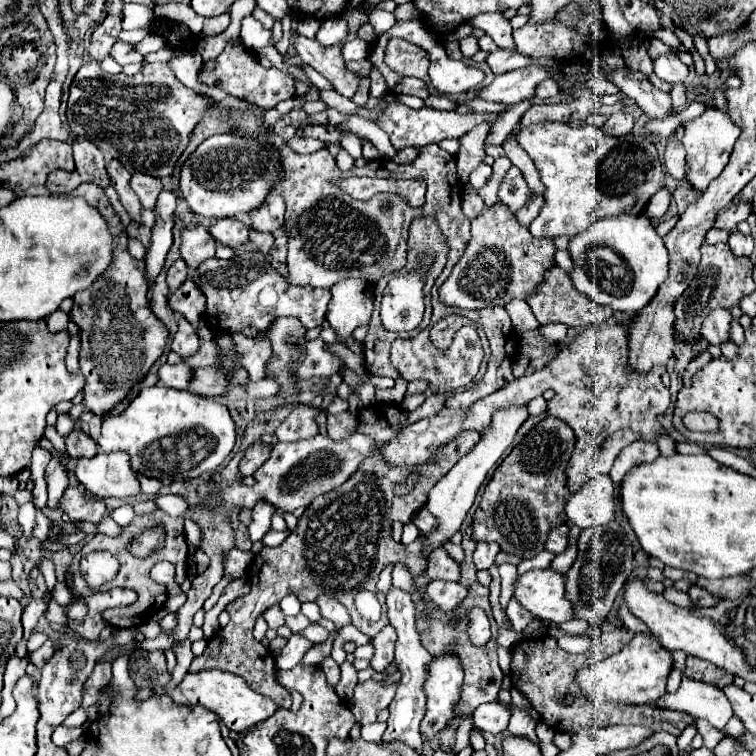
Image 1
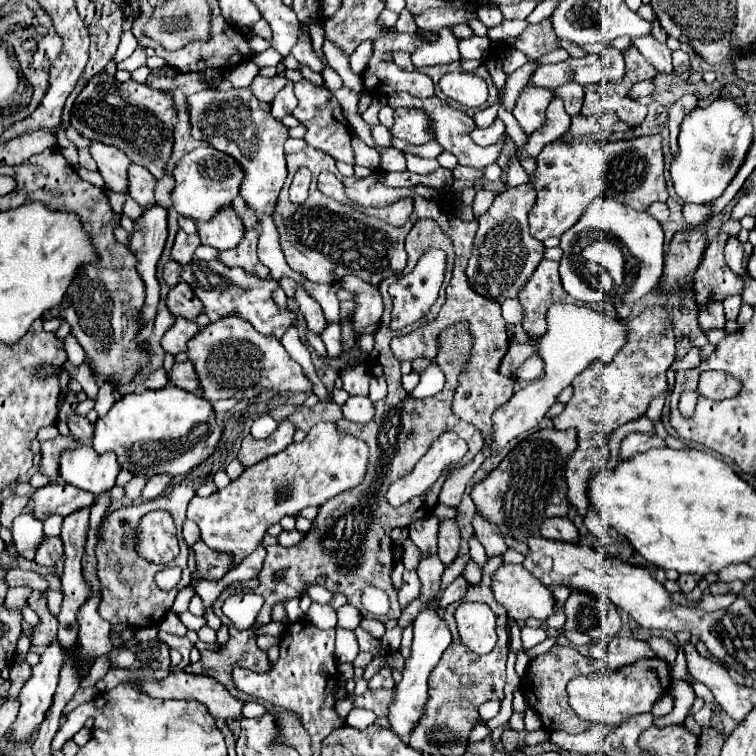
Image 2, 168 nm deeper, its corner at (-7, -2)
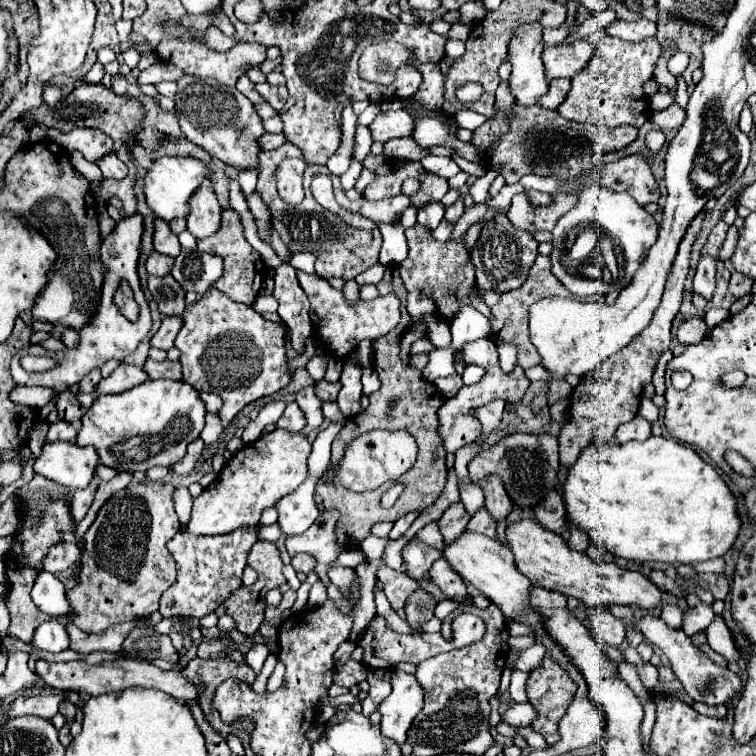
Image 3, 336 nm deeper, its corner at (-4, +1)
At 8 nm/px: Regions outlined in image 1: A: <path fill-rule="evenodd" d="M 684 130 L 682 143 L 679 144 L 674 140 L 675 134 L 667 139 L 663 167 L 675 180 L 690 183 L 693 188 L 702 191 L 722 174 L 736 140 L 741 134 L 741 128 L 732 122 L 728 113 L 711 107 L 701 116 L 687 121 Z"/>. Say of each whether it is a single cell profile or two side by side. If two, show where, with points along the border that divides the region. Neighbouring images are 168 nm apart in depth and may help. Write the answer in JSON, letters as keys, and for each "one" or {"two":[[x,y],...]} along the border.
{"A":{"two":[[682,143],[685,151],[684,168],[688,182]]}}

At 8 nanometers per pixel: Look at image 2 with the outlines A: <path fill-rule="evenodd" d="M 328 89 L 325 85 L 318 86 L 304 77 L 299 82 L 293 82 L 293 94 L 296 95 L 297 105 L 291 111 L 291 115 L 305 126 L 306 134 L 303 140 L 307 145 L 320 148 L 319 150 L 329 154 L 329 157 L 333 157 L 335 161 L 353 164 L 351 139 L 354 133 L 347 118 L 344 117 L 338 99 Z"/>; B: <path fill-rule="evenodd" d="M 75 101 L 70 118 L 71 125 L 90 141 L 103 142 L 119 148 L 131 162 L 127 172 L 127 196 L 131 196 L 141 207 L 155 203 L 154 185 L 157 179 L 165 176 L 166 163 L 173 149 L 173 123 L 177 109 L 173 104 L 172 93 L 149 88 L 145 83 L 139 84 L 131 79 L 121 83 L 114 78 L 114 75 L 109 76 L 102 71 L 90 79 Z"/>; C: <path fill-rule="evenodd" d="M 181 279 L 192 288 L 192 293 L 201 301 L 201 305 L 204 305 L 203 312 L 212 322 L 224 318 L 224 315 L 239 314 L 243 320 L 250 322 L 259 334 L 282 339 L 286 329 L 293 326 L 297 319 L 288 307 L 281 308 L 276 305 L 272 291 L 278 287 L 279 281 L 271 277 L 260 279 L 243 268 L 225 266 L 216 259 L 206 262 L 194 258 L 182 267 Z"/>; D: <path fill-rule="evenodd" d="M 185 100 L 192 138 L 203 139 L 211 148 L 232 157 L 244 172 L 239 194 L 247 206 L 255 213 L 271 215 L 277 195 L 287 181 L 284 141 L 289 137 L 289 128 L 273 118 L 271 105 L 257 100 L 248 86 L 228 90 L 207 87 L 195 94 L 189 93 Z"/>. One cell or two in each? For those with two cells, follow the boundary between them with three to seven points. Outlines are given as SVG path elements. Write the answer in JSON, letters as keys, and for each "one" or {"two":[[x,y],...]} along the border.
{"A":"one","B":{"two":[[131,163],[143,166],[156,179]]},"C":"one","D":"one"}

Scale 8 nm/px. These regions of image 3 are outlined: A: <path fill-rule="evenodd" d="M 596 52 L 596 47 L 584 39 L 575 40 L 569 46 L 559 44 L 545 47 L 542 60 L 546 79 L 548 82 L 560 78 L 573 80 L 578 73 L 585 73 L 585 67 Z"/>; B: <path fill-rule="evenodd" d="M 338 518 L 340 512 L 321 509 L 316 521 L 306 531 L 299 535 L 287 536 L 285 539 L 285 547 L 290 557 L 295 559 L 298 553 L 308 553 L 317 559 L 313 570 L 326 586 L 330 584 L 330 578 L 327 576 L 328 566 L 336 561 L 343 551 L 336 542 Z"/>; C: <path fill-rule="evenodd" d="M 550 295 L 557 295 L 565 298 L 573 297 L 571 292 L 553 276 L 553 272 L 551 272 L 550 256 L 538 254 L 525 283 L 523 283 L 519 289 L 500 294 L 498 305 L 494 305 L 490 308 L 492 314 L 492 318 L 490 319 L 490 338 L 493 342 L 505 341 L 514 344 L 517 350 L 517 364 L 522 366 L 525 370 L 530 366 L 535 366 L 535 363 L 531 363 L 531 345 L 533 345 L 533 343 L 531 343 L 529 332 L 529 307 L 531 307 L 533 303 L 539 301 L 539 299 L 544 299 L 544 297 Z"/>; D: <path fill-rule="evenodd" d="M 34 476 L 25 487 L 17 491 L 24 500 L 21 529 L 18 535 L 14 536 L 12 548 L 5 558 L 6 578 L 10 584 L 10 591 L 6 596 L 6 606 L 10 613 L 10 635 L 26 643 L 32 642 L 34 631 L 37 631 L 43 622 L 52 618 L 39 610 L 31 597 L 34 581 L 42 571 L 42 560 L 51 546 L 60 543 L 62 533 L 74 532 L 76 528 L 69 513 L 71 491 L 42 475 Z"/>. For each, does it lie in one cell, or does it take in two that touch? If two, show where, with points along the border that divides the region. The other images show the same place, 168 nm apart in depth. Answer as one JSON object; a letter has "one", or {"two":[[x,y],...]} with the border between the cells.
{"A":"one","B":"one","C":"one","D":"one"}

